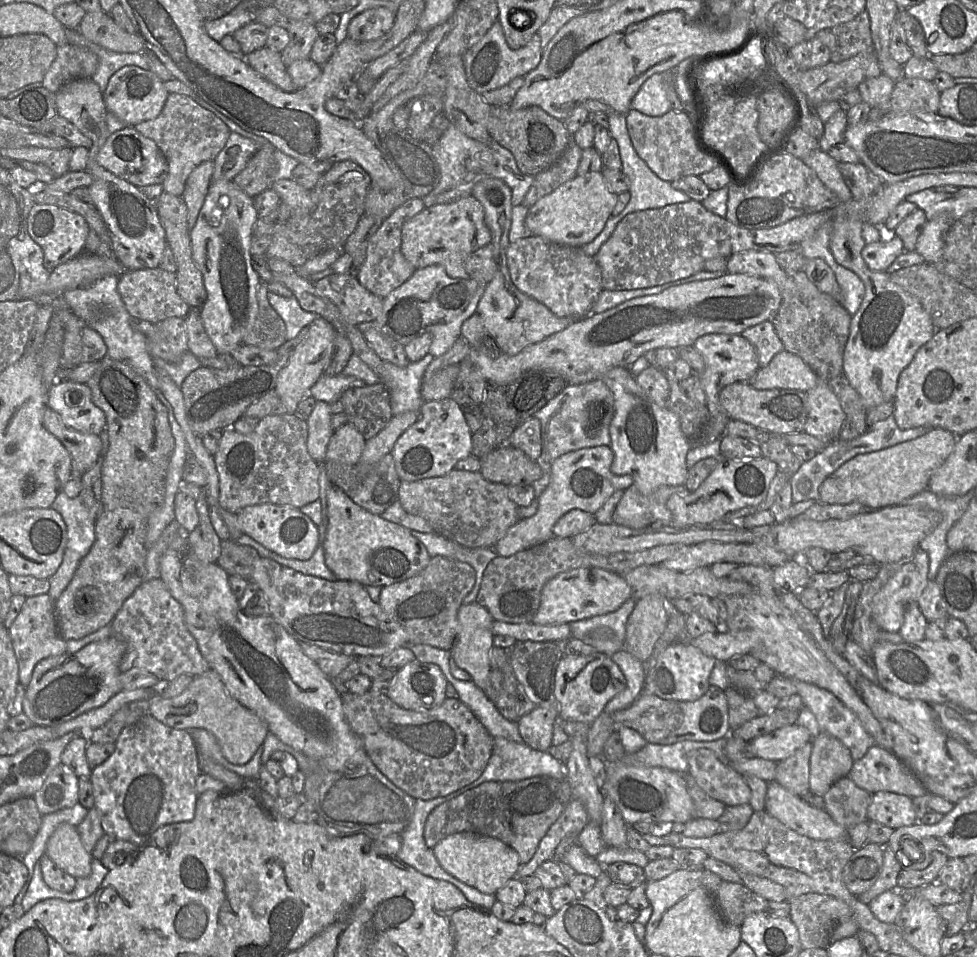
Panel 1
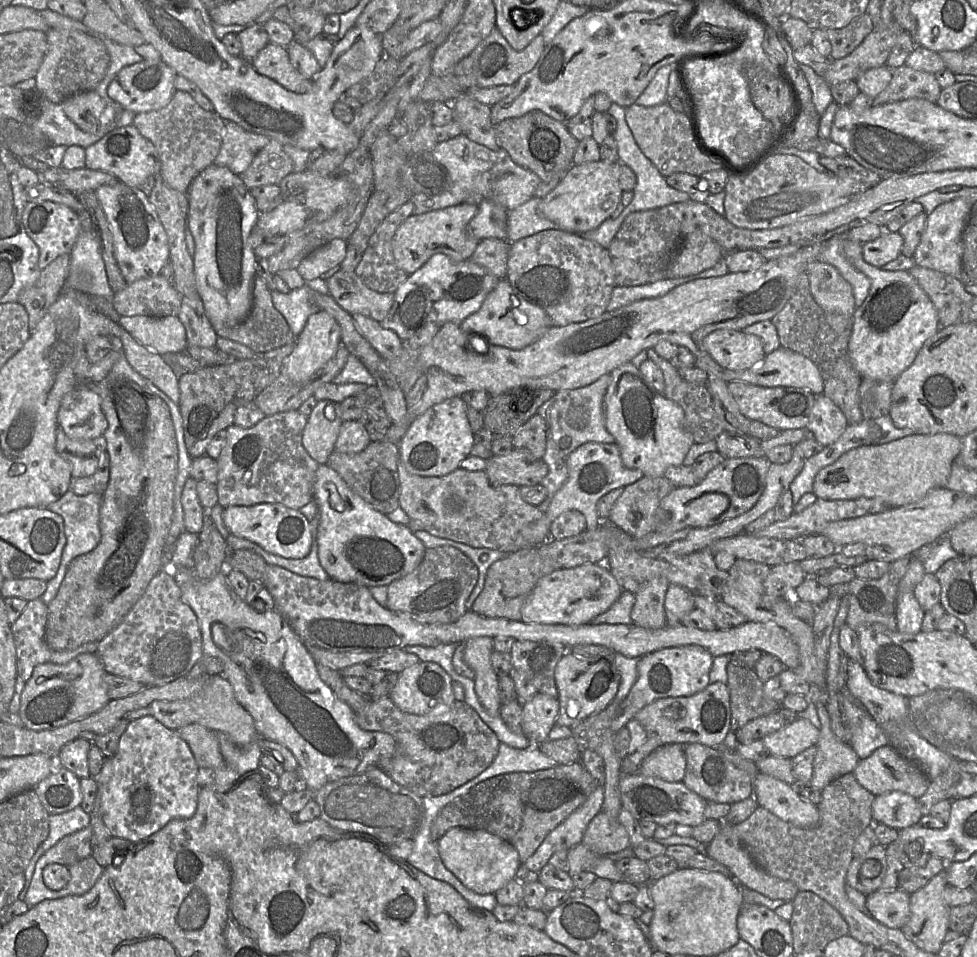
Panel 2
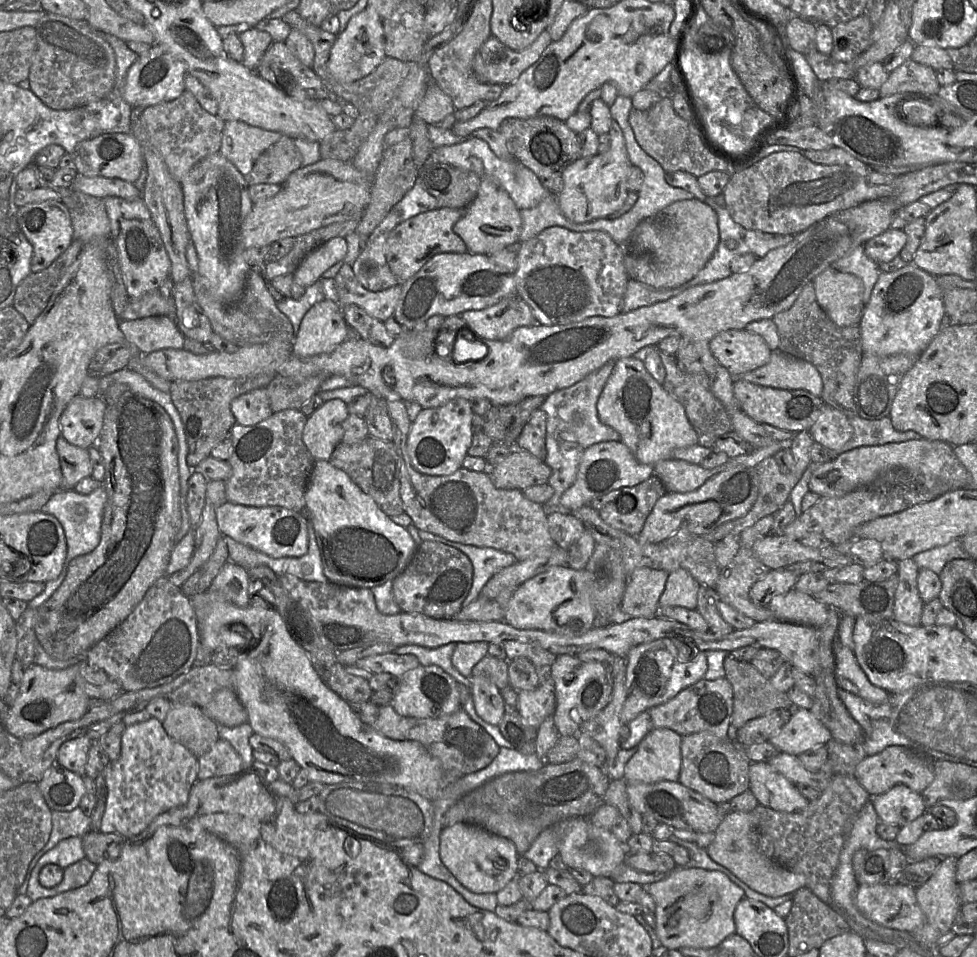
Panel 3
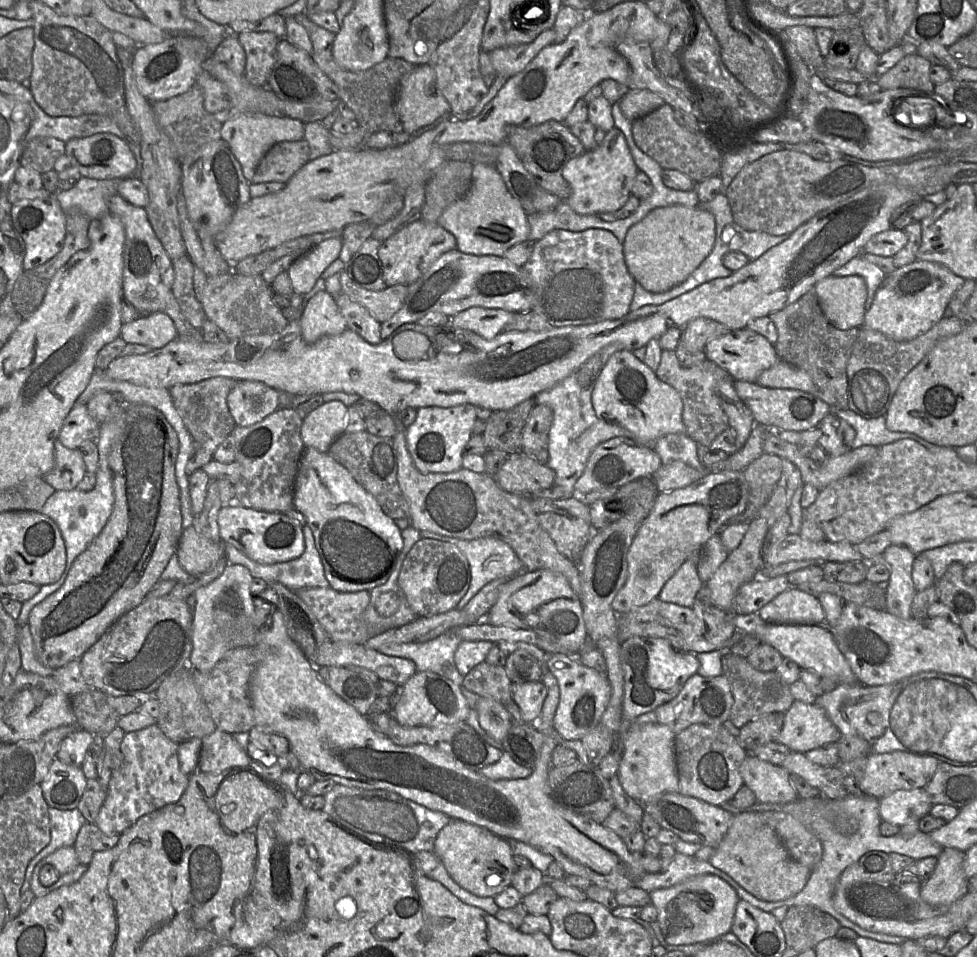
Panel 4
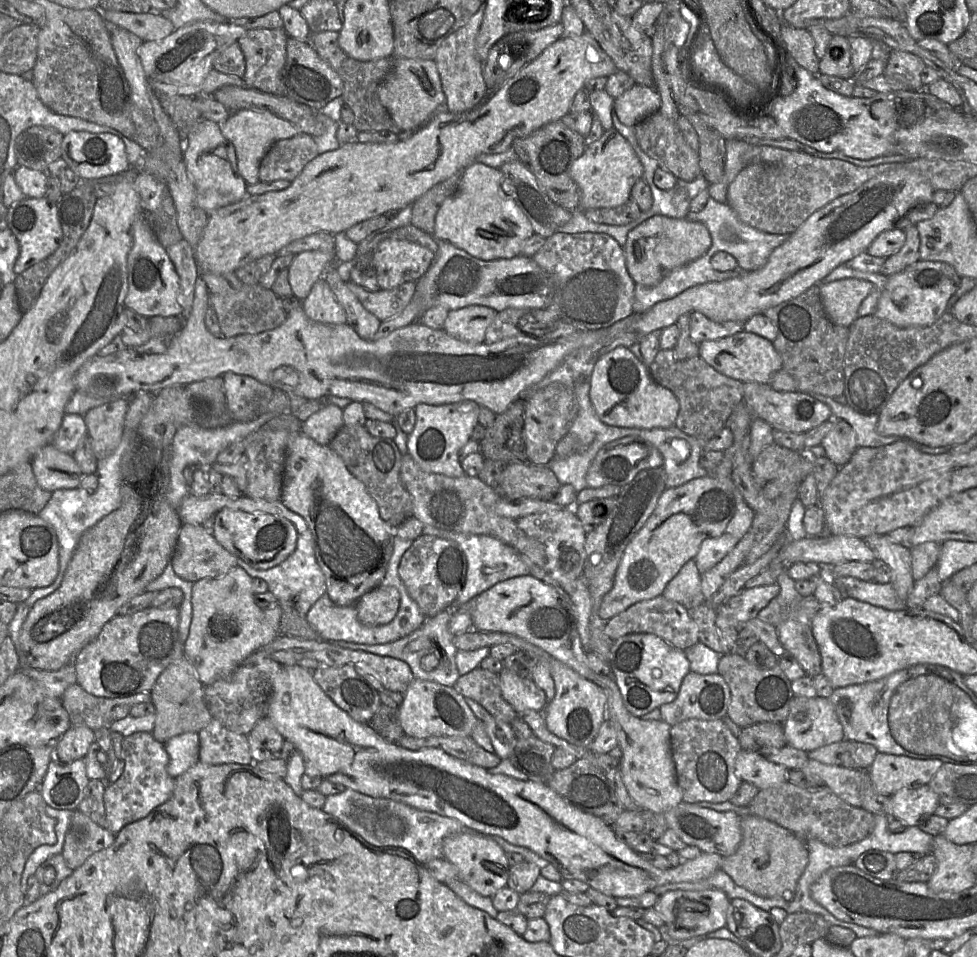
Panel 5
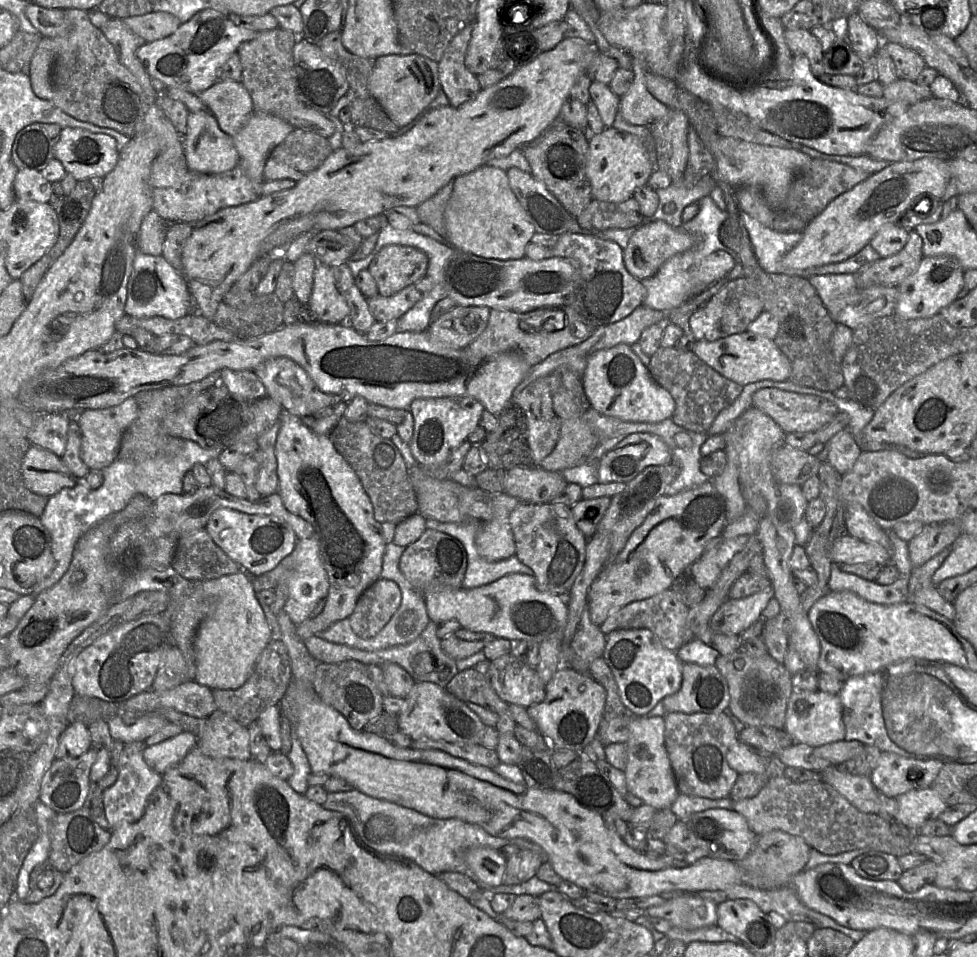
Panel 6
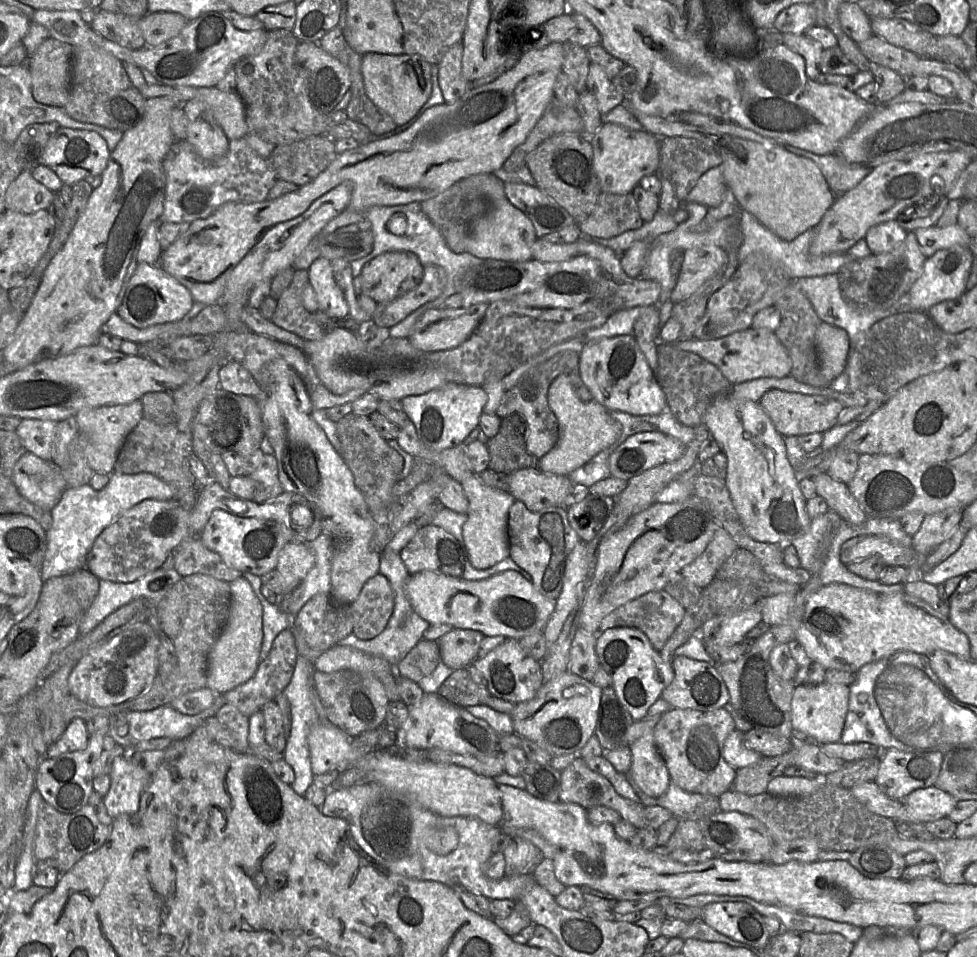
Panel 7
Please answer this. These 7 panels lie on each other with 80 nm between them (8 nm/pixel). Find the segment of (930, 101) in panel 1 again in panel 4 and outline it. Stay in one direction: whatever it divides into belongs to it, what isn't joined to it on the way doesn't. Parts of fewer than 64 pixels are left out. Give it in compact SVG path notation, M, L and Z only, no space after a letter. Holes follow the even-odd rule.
M907 53L886 73L876 77L882 90L912 89L933 92L934 84L929 78L931 63L915 53Z

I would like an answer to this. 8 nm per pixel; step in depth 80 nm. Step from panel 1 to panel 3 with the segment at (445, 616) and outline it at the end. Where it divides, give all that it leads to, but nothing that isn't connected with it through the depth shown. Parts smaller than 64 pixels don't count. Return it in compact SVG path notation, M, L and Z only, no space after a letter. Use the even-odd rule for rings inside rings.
M422 541L405 569L392 581L392 595L401 612L420 613L435 619L453 619L463 607L473 583L473 566L460 550L437 541Z

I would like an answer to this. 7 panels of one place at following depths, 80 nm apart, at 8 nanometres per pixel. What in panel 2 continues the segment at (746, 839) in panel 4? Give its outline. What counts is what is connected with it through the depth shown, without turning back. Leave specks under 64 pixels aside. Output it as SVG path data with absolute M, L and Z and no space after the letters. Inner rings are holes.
M722 824L719 833L707 845L707 855L726 866L746 887L774 900L782 899L786 902L792 901L799 892L796 884L792 881L772 876L757 866L742 846L738 836L733 832L732 825L734 824Z

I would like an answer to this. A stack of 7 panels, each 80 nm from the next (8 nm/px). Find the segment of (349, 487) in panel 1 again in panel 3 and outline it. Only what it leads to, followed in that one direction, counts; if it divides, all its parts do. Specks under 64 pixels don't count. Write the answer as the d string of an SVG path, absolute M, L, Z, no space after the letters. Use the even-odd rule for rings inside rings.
M368 435L356 443L340 442L334 448L328 461L346 472L352 481L364 493L371 496L389 517L404 512L400 497L399 459L392 440L382 440Z

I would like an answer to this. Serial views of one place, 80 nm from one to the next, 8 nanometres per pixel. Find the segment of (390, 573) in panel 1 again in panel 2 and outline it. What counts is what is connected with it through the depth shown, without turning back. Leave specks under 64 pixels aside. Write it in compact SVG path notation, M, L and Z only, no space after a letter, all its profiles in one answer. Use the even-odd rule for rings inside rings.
M326 463L320 464L317 468L312 500L317 504L320 517L317 533L318 558L330 579L367 587L387 586L392 581L411 573L422 561L426 547L413 535L409 527L392 522L385 514L376 510L356 494Z

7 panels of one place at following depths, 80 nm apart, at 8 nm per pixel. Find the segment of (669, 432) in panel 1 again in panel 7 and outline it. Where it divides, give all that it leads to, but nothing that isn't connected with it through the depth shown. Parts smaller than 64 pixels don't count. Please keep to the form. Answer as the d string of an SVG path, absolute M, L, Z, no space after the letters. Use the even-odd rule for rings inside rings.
M634 335L586 341L579 354L580 376L593 400L609 411L631 415L657 415L667 408L667 399Z

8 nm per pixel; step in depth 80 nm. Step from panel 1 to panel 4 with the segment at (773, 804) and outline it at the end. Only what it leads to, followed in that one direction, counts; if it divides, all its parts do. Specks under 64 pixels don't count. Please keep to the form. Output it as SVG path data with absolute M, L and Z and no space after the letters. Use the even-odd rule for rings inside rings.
M751 753L743 760L740 774L744 784L755 794L758 803L785 805L798 799L798 793L790 781L790 774L782 767L763 761Z

